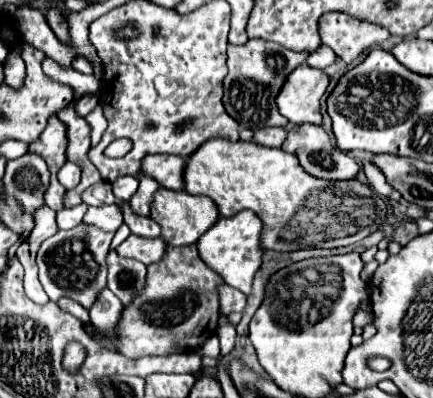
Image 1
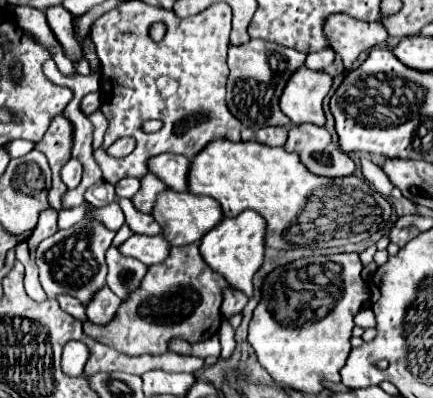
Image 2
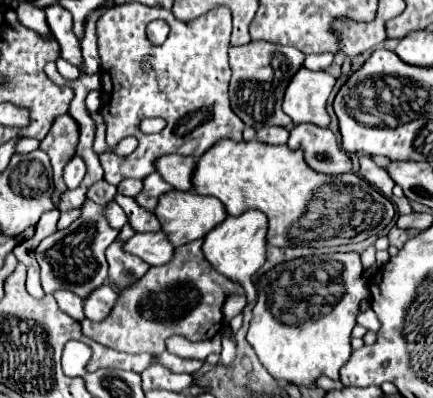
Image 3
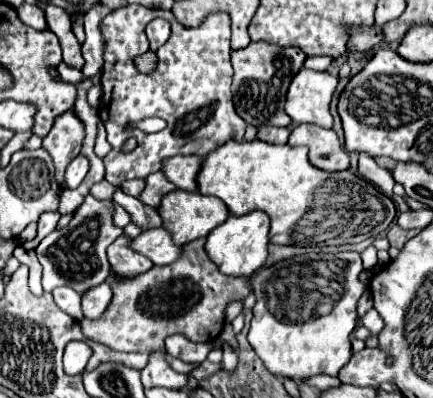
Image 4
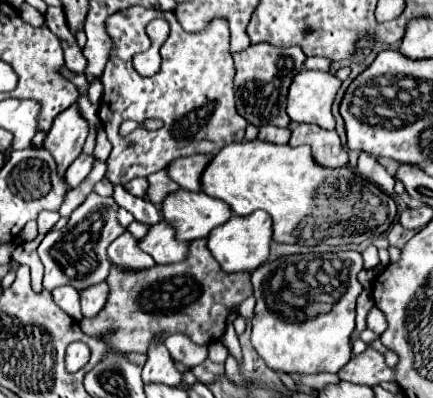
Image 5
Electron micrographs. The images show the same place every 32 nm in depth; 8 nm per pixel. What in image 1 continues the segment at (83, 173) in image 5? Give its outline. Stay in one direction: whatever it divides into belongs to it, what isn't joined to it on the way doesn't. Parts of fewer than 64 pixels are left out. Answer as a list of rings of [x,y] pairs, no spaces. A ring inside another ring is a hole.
[[[66,162],[66,164],[60,168],[60,172],[58,172],[58,180],[60,180],[60,184],[62,184],[66,190],[76,188],[76,186],[80,184],[80,168],[78,168],[76,164],[72,164],[72,162]]]

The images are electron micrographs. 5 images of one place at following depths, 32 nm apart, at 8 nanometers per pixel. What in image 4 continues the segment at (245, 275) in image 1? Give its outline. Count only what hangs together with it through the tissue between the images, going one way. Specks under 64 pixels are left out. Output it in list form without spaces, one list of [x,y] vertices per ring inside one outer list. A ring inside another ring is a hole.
[[[254,210],[254,212],[248,212],[244,216],[230,216],[224,224],[216,226],[208,236],[206,236],[206,252],[208,252],[208,258],[220,268],[220,272],[228,274],[228,276],[244,277],[248,282],[250,294],[243,301],[243,310],[252,310],[256,297],[254,295],[253,287],[250,279],[252,274],[256,270],[260,270],[266,262],[266,256],[268,256],[268,230],[270,230],[270,218],[260,212],[260,210]]]

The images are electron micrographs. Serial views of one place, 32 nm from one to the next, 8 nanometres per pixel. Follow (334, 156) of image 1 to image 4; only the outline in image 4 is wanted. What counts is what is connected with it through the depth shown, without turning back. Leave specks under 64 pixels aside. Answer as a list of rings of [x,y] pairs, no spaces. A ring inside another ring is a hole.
[[[298,124],[292,128],[288,144],[306,144],[308,160],[324,172],[342,172],[350,168],[348,152],[342,148],[334,130],[326,130],[316,124]]]

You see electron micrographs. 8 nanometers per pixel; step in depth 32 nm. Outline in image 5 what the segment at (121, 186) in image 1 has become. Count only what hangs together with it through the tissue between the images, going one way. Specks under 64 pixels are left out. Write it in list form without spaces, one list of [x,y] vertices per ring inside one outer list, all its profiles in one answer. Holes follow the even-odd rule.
[[[134,178],[134,180],[130,180],[128,184],[124,184],[124,188],[126,188],[128,192],[132,192],[134,196],[144,196],[144,192],[146,192],[146,188],[148,188],[148,180],[146,180],[146,178]]]

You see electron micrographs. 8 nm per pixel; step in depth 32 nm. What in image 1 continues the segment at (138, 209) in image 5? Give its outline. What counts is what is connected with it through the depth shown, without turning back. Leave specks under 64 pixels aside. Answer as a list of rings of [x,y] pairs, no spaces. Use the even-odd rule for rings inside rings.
[[[122,202],[122,208],[124,208],[124,222],[128,224],[132,234],[144,238],[160,238],[160,226],[150,216],[136,216],[130,210],[128,202]]]

